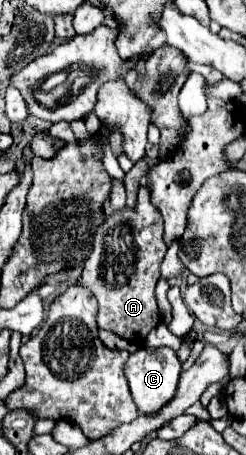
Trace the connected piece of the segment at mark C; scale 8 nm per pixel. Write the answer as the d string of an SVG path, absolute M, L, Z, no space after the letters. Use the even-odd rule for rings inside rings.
M140 347L136 353L130 355L124 373L130 383L132 399L142 415L154 415L160 413L160 409L174 399L174 393L178 391L178 381L180 381L180 361L174 349L170 347Z

